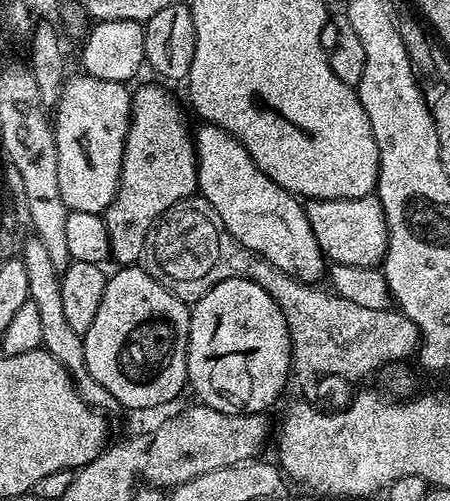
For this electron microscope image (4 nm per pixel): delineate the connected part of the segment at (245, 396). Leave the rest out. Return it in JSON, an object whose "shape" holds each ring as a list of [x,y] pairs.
{"shape":[[[233,278],[216,284],[190,312],[186,380],[201,405],[225,414],[261,414],[292,378],[290,333],[284,312],[252,280]]]}

